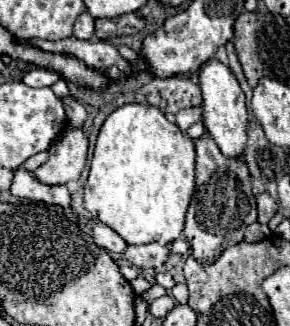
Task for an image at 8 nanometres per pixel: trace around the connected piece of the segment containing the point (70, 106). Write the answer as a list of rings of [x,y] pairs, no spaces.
[[[65,96],[63,104],[65,104],[65,112],[67,112],[67,126],[69,128],[81,128],[85,124],[85,118],[87,118],[83,104],[71,96]]]

